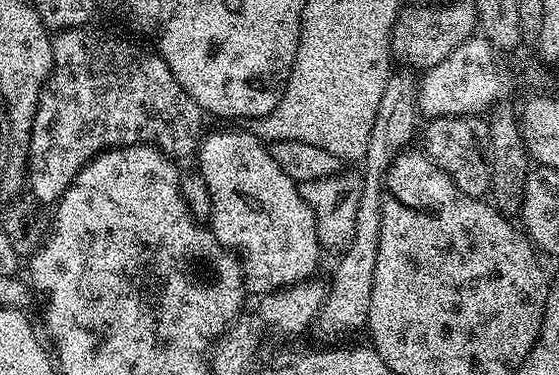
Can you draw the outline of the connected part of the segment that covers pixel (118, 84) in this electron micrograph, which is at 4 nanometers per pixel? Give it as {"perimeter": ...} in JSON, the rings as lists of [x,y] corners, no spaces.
{"perimeter":[[[84,26],[65,28],[54,33],[53,66],[43,84],[39,105],[33,118],[31,134],[25,145],[25,180],[31,183],[30,195],[40,205],[54,205],[63,191],[100,152],[108,148],[123,148],[126,144],[152,144],[176,162],[196,155],[205,135],[203,109],[185,94],[181,82],[173,78],[173,70],[150,47],[142,48],[123,36],[114,36],[103,28]]]}

